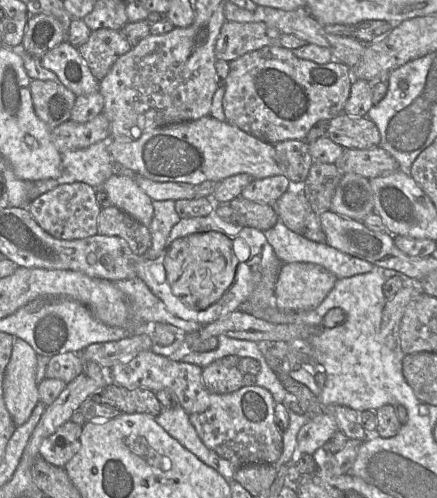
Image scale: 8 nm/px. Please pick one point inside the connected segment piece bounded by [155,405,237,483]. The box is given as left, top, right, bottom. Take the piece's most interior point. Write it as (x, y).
(175, 421)

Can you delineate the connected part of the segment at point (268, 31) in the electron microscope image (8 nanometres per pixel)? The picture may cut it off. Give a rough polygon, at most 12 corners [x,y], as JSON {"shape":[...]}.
{"shape":[[264,22],[223,23],[215,57],[231,62],[281,32]]}

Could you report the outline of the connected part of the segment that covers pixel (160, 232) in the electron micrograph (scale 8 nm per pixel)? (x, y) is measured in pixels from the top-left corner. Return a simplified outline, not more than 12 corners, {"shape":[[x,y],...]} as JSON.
{"shape":[[152,201],[148,229],[151,246],[143,255],[155,260],[180,217],[175,201]]}

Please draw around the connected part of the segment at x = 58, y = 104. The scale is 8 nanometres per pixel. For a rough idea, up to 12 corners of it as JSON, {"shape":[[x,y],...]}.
{"shape":[[31,80],[36,115],[51,129],[77,96],[60,81]]}

